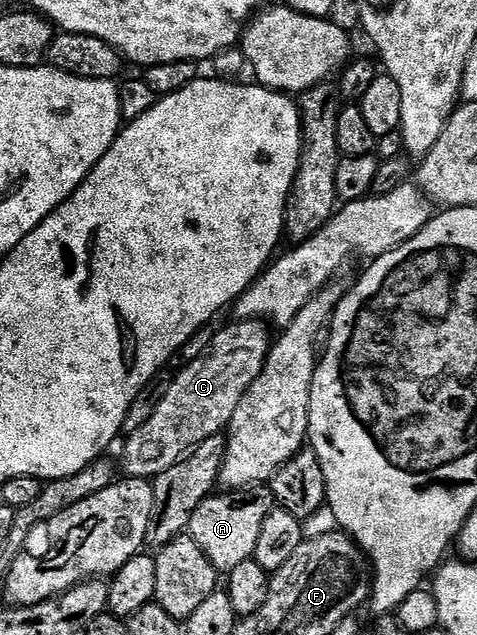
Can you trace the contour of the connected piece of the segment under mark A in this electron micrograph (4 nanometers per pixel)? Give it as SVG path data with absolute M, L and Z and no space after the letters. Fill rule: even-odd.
M266 484L248 486L244 490L215 492L204 499L196 512L192 512L188 537L200 544L200 552L208 556L208 560L218 571L229 572L239 564L244 564L244 560L253 558L260 528L268 517L268 512L274 509L276 503L269 485Z

